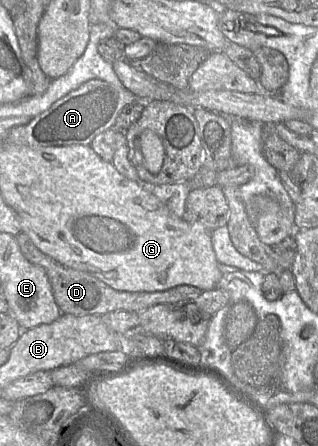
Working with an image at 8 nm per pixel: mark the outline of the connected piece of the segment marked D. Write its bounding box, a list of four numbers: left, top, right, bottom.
[16,232,203,316]

